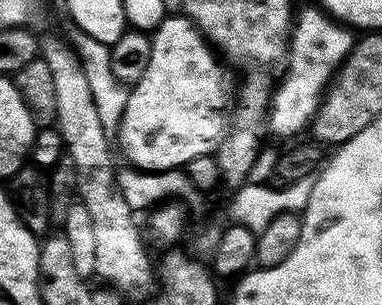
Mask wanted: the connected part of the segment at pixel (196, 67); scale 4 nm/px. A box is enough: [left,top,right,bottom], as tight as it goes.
[116,17,236,173]

